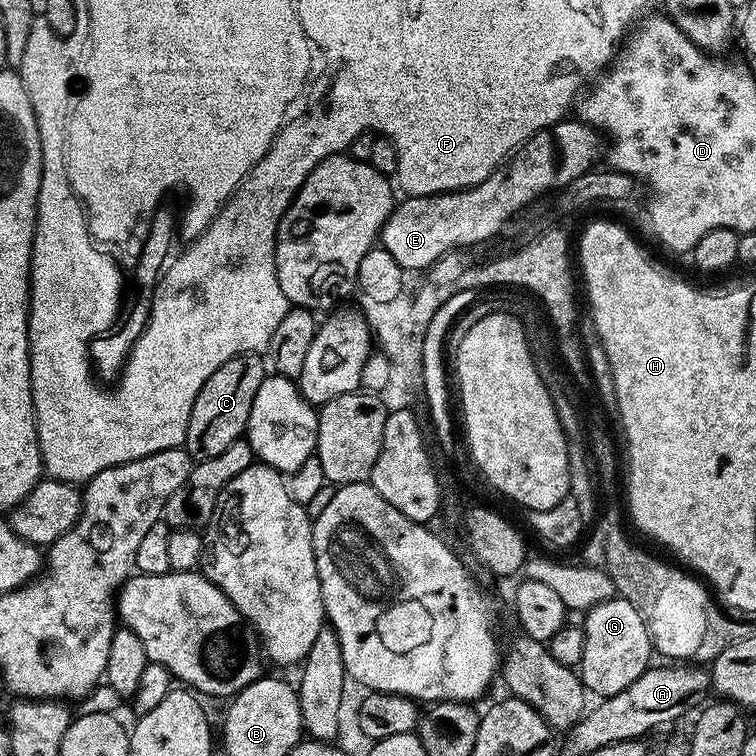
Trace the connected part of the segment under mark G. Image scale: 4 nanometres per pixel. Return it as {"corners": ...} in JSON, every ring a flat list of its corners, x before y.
{"corners":[[613,598,589,608,583,613,582,620,584,649,578,675,584,681,585,689,589,693,597,692,600,698,626,690,634,678,649,668,648,659,654,651,644,616,630,601]]}

